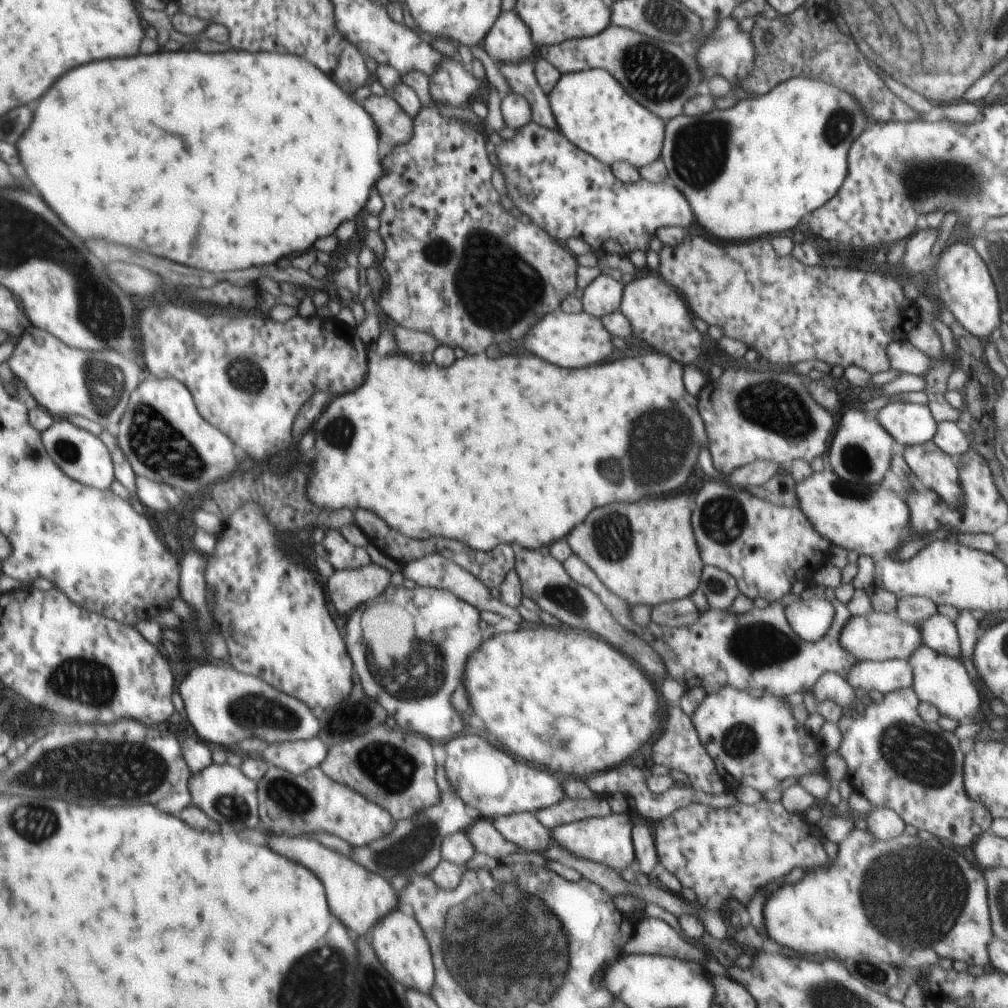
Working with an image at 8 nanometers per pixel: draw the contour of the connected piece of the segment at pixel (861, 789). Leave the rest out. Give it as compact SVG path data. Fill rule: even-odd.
M912 687L900 688L890 693L884 693L883 695L884 698L880 702L867 700L867 698L864 699L858 710L845 712L837 724L840 732L842 732L842 742L837 751L844 758L844 762L846 762L846 768L848 768L847 777L850 780L850 784L852 784L855 791L864 795L873 807L885 807L894 810L905 824L914 826L923 835L935 837L946 844L951 844L953 847L973 846L980 834L984 834L986 830L991 830L993 819L992 814L988 812L988 806L984 806L984 804L980 804L976 800L970 800L968 794L966 794L966 790L964 790L965 755L962 753L960 744L958 743L959 740L955 740L948 733L942 731L937 723L929 724L920 718L918 714L919 699L916 697Z

